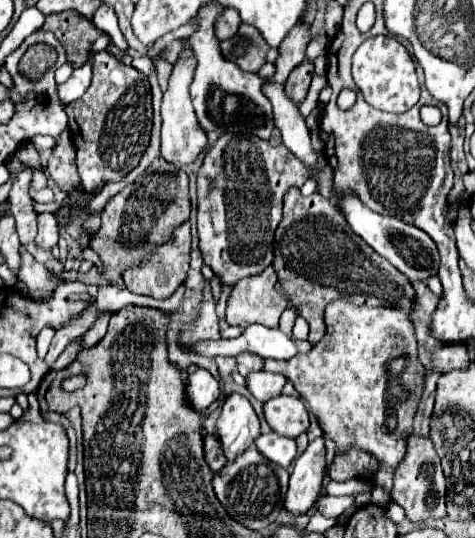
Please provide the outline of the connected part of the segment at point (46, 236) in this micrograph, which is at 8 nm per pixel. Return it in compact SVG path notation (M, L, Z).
M42 212L38 214L38 236L36 236L36 242L50 250L52 246L58 244L58 222L56 222L56 216L50 214L50 212Z

